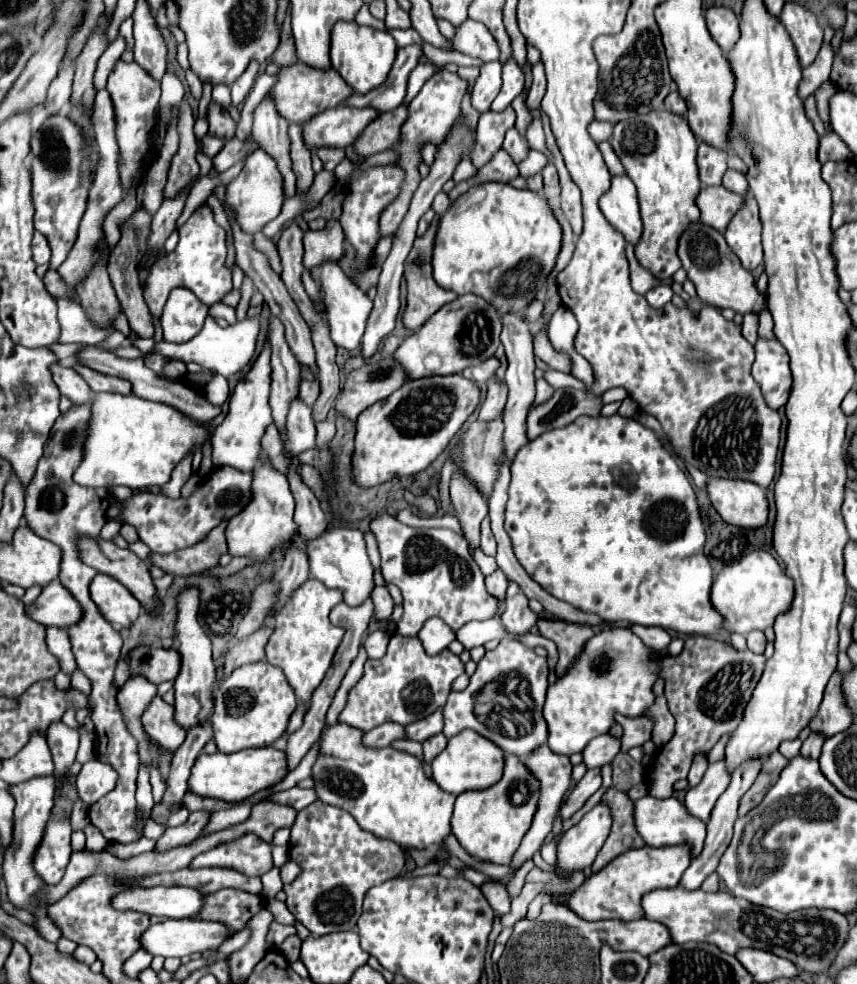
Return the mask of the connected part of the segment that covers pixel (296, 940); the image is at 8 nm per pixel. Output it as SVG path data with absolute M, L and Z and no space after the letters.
M289 936L289 938L285 938L285 942L281 944L281 952L287 956L289 962L299 960L299 948L301 948L301 938L299 938L299 936Z

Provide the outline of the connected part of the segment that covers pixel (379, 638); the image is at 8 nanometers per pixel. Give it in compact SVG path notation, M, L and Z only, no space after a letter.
M375 630L367 636L367 640L363 642L365 648L367 648L367 654L369 658L383 658L385 656L385 650L387 650L387 644L389 644L389 634L385 630Z

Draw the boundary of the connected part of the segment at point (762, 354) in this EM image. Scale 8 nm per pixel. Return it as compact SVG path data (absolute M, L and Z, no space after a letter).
M757 340L751 374L755 382L761 386L765 402L773 410L783 408L791 390L791 370L789 356L779 340Z

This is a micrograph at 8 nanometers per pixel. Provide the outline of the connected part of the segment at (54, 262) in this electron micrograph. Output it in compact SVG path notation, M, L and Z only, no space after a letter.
M63 114L49 116L43 126L31 136L31 180L33 180L33 204L35 204L35 230L39 230L53 250L49 268L57 270L67 258L77 238L77 228L85 212L87 194L93 182L93 174L99 164L97 146L89 148L85 156L85 138L77 132L77 124Z

